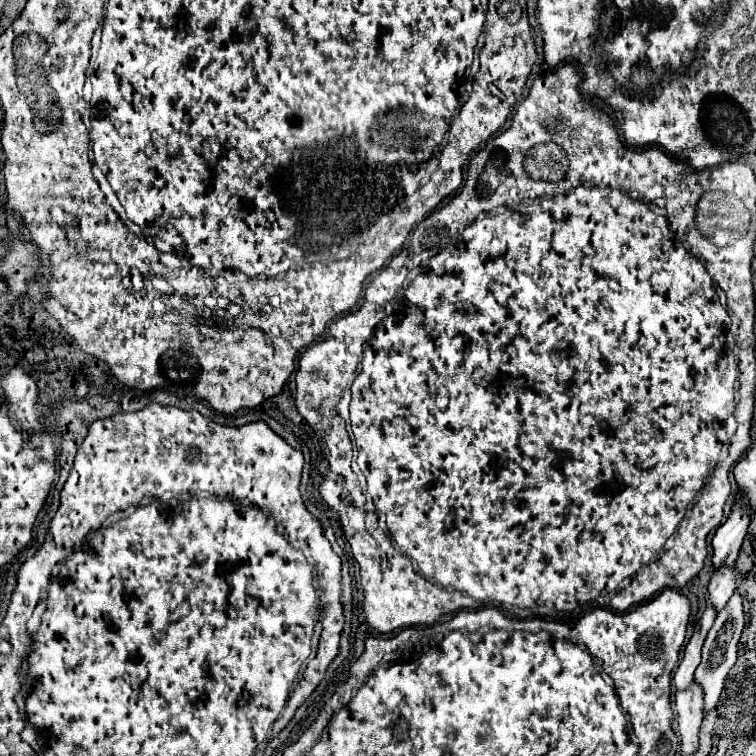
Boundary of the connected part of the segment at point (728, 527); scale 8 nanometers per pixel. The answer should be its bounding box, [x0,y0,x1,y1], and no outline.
[712,509,750,571]

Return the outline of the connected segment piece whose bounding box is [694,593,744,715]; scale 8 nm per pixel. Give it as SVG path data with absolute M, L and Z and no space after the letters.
M734 593L728 601L728 605L724 607L724 611L720 611L716 615L716 621L712 625L712 629L706 635L704 647L702 647L702 663L696 669L696 683L702 687L704 691L704 715L716 707L716 703L720 701L720 693L724 689L724 679L728 675L728 671L734 667L736 663L736 645L740 639L740 633L744 629L744 611L742 611L742 599L738 593Z

